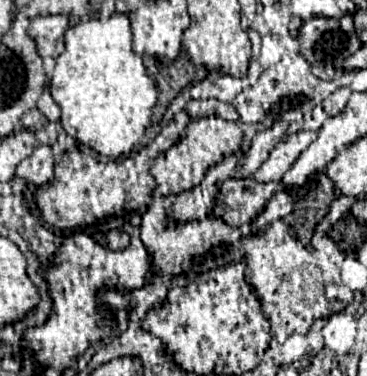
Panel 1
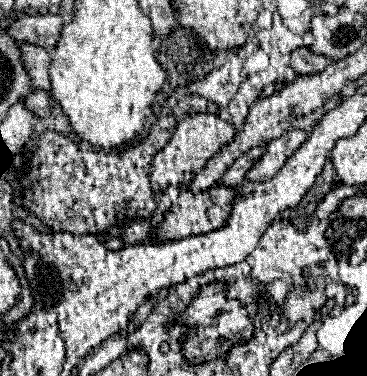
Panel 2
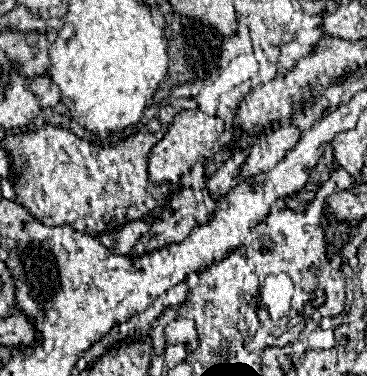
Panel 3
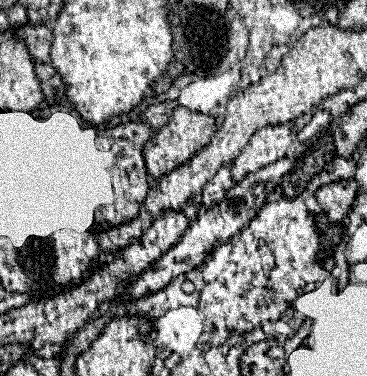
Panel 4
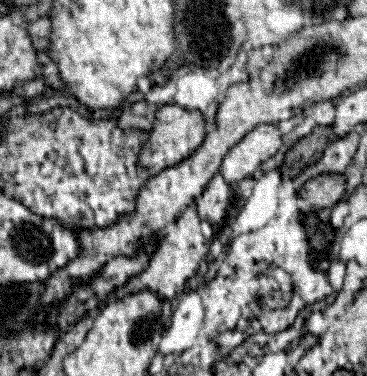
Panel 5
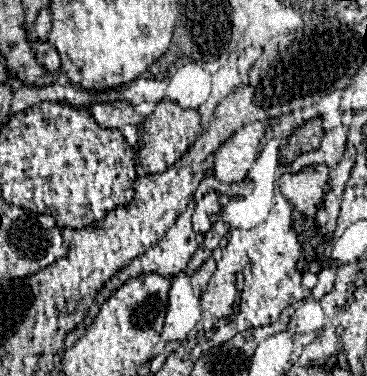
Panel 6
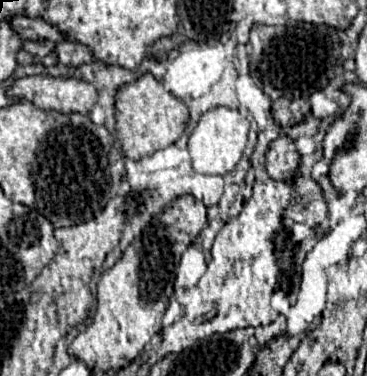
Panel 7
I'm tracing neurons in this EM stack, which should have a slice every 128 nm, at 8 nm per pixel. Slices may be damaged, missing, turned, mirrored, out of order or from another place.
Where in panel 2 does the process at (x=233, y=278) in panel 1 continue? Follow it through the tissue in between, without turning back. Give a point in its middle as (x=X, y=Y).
(x=214, y=323)

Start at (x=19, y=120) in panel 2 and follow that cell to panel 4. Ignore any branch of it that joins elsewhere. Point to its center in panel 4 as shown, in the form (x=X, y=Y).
(x=18, y=91)

